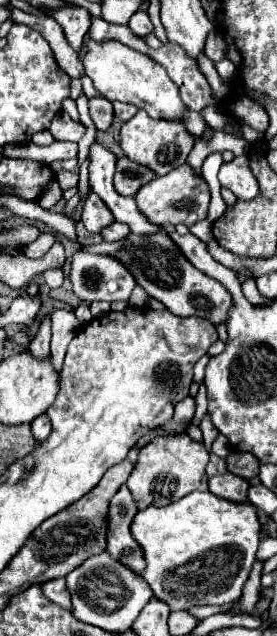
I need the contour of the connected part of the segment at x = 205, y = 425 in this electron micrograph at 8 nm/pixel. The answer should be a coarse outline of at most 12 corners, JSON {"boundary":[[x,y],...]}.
{"boundary":[[205,414],[199,428],[203,432],[203,444],[211,452],[211,444],[219,436],[211,414]]}

